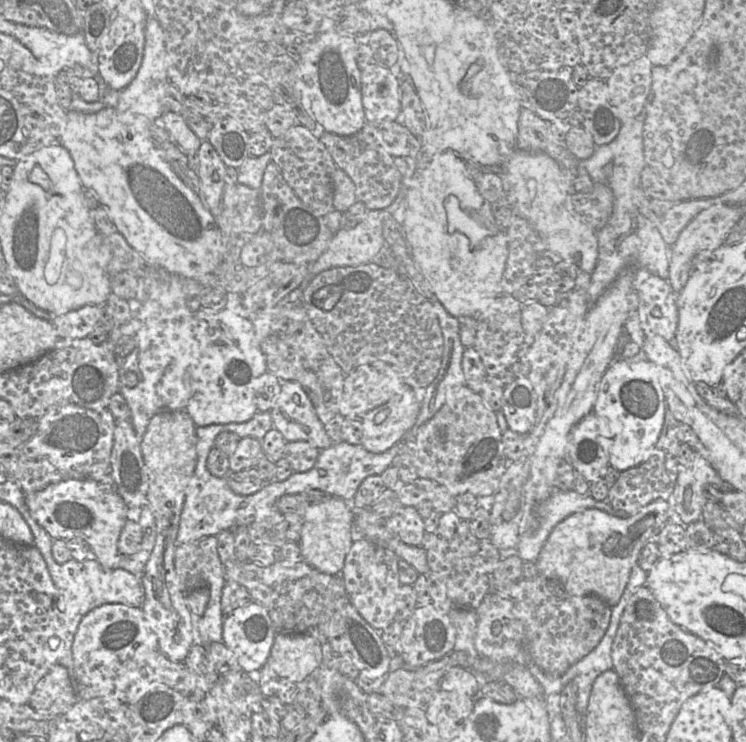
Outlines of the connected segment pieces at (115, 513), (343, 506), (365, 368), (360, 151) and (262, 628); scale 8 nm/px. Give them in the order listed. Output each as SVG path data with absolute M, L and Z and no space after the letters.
M68 479L51 484L44 489L26 494L26 506L32 518L44 528L52 539L81 538L105 568L117 568L118 539L127 520L129 509L120 495L105 490L92 480Z
M335 496L311 505L303 518L299 541L301 558L320 572L333 576L340 575L355 539L354 517L355 510L350 502Z
M384 361L359 366L344 381L339 414L343 418L360 418L370 410L386 403L393 396L411 389Z
M366 122L360 131L351 136L340 136L323 131L320 140L336 166L352 180L357 200L368 210L384 209L392 204L399 193L402 175L394 163L394 157L386 151L376 126Z
M253 601L248 606L238 608L225 616L222 641L235 654L246 673L256 674L268 661L277 634L268 610Z

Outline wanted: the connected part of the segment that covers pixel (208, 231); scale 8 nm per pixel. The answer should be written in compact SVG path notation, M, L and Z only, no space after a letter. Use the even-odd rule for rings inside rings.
M148 16L141 65L131 83L120 91L117 104L95 113L68 110L58 143L70 153L83 187L93 191L99 206L107 212L117 232L132 248L148 262L161 266L172 274L197 279L213 272L221 264L225 248L215 217L204 204L201 195L176 174L150 136L150 124L160 119L165 111L170 111L163 105L168 83L171 82L168 79L164 34L158 20L154 16Z

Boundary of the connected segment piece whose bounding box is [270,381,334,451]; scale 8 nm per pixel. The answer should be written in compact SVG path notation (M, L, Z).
M282 381L281 391L270 410L270 414L273 428L278 430L287 442L305 441L320 451L334 444L325 430L325 425L318 418L310 398L298 382Z

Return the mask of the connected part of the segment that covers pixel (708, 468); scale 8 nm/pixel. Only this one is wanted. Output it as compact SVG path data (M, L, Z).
M694 451L694 458L686 467L679 468L674 490L670 497L675 519L684 525L702 518L706 502L704 489L707 485L728 488L706 457Z

